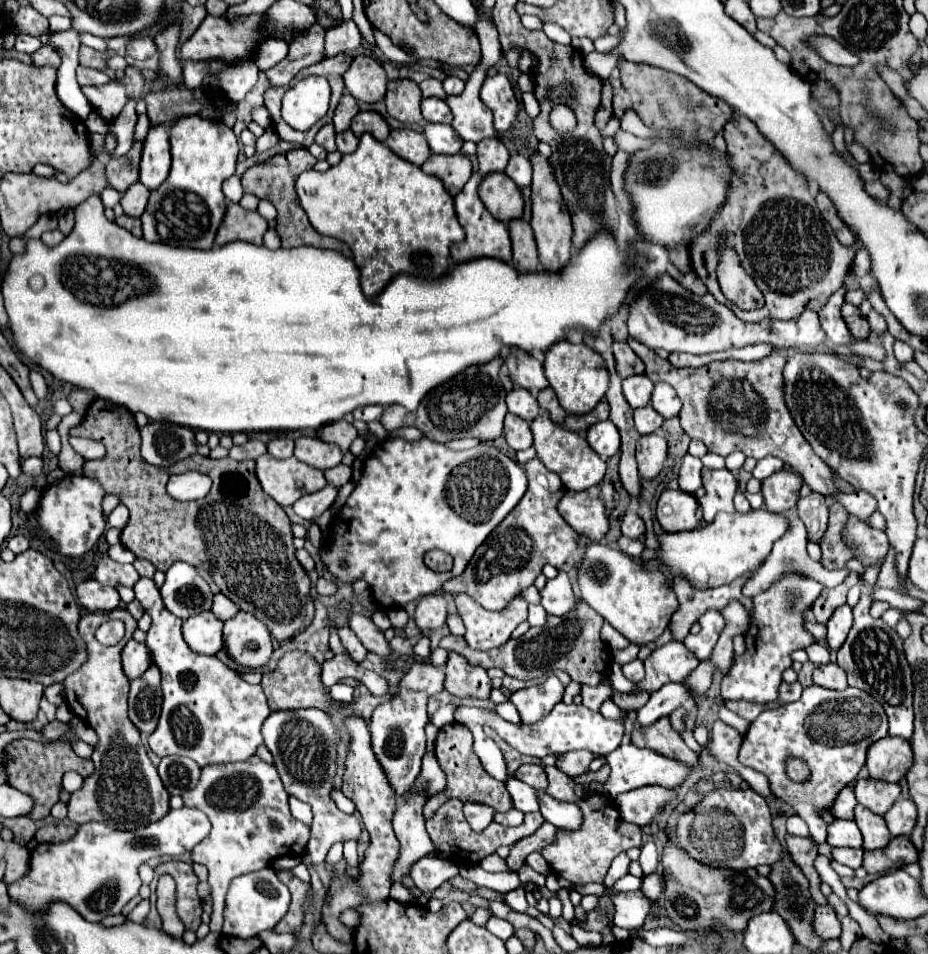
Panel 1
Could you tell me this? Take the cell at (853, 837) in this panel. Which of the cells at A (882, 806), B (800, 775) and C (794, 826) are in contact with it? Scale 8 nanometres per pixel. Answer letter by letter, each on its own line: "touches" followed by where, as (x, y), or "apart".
A: apart
B: apart
C: apart

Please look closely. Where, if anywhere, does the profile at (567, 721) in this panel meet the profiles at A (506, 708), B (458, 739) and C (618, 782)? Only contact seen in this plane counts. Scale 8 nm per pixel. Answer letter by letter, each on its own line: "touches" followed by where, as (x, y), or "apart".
A: touches (505, 718)
B: touches (477, 755)
C: touches (613, 750)

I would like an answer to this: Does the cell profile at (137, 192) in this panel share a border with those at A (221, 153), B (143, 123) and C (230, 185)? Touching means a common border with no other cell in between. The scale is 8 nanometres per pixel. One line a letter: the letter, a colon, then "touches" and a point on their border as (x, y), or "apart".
A: touches (146, 204)
B: apart
C: apart

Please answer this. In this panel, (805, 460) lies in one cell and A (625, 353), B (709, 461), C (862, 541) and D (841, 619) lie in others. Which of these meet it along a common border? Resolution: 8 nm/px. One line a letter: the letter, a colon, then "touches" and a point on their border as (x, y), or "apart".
A: touches (637, 355)
B: touches (716, 453)
C: apart
D: apart

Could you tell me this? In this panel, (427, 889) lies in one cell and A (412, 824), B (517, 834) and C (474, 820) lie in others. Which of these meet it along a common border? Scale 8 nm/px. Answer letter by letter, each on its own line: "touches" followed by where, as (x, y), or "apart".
A: touches (417, 861)
B: touches (446, 858)
C: apart

